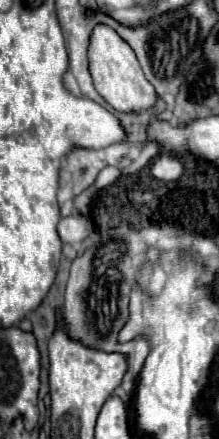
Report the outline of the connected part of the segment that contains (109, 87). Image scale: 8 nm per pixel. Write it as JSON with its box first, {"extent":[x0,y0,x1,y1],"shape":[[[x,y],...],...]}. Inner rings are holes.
{"extent":[88,25,156,111],"shape":[[[96,25],[90,33],[90,45],[88,45],[88,69],[94,79],[96,91],[110,103],[116,111],[144,111],[152,109],[156,103],[154,87],[146,81],[142,67],[138,65],[138,59],[130,45],[108,25]]]}

